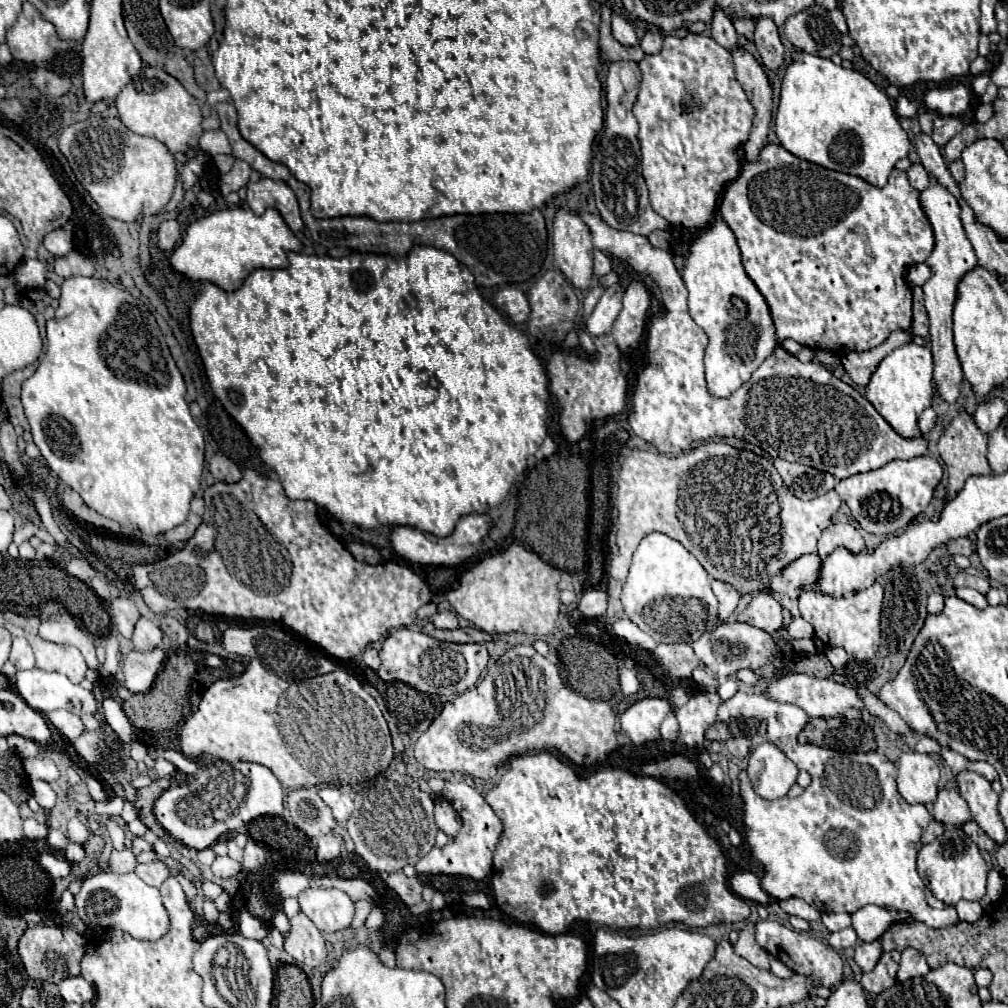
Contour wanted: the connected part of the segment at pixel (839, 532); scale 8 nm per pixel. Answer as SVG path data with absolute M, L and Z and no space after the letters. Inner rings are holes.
M832 523L824 529L818 541L818 555L824 557L836 547L846 547L850 551L864 551L864 537L852 523Z

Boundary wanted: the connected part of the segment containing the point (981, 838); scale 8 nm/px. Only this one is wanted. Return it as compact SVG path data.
M968 821L964 827L962 827L964 831L966 831L966 835L980 847L980 849L986 849L986 851L994 851L994 847L996 847L996 841L994 839L990 839L978 825L976 825L976 821Z

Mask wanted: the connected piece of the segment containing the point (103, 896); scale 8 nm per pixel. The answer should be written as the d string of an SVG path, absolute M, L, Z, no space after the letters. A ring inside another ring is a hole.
M100 873L100 875L94 875L94 877L84 881L82 889L78 891L78 895L74 899L76 899L78 915L90 927L100 925L100 927L122 929L136 939L148 939L148 941L160 939L166 933L168 915L166 915L166 909L162 905L160 891L156 887L146 885L134 873L126 873L126 875ZM92 899L96 899L94 913L88 911L88 909L92 909L92 907L88 907L90 905L88 901L92 901Z

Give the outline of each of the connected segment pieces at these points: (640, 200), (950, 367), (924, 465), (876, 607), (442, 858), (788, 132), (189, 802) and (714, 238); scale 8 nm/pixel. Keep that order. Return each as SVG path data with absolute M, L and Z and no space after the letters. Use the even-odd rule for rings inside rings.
M614 61L606 75L606 117L604 131L598 143L598 151L592 159L592 191L596 197L596 207L600 217L612 229L632 231L638 235L648 235L654 229L666 229L668 223L662 219L648 201L646 181L642 177L642 151L638 143L638 123L632 107L638 97L640 69L634 61Z
M930 173L930 187L920 193L920 205L932 225L934 241L936 241L932 255L926 259L926 265L932 269L932 277L922 285L924 305L930 317L930 349L934 355L934 383L936 383L936 393L944 401L954 403L960 395L962 367L960 367L956 347L954 347L954 337L952 337L952 309L954 309L960 279L978 265L978 259L962 227L958 199L946 187L942 187L932 173Z
M922 455L908 461L890 461L878 471L858 473L842 479L836 485L836 493L850 507L852 517L868 533L896 533L918 517L932 501L936 487L942 481L942 467L936 459Z
M880 583L842 599L830 599L828 595L814 593L802 593L798 599L802 617L814 627L816 637L822 639L824 645L842 647L856 661L868 661L874 657L880 643L880 611L884 599L884 589Z
M430 779L428 785L432 787L436 797L444 797L452 803L452 807L456 809L456 813L462 819L462 829L458 831L456 837L450 837L444 847L432 847L432 851L416 863L416 871L418 873L464 875L464 877L472 877L476 881L484 879L492 871L494 849L504 831L502 821L492 811L492 807L484 801L484 797L466 781L444 781L444 785L438 787L438 779Z
M800 51L798 57L786 67L774 131L778 135L780 145L792 155L816 163L824 169L856 175L874 187L884 187L896 161L904 159L910 151L910 139L900 127L886 93L882 93L862 73L854 69L844 69L840 65L834 65L830 59L804 51Z
M248 761L218 763L200 769L186 785L166 789L154 803L154 815L160 825L178 841L194 849L206 849L216 843L222 833L238 831L252 819L262 815L282 815L284 787L276 775L260 765Z
M716 215L712 225L690 245L682 279L690 293L690 317L706 331L710 339L704 355L708 393L720 399L730 397L772 353L776 339L770 309L754 283L748 279L740 261L735 235L730 227L726 227L720 215Z

